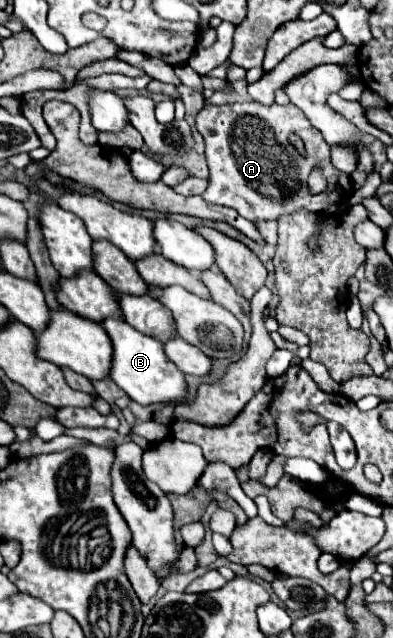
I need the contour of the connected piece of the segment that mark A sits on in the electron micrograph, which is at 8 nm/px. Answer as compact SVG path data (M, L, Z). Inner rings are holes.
M242 102L208 106L198 112L196 128L204 136L210 173L210 183L202 198L210 204L230 206L250 222L278 220L278 216L296 212L298 208L320 214L328 208L326 200L330 192L340 186L344 176L338 172L338 168L334 168L330 160L330 146L322 134L294 104L262 106L258 102ZM290 134L296 134L300 140L304 140L304 154L290 144ZM316 164L324 168L324 176L330 180L328 190L320 194L312 194L306 184Z

